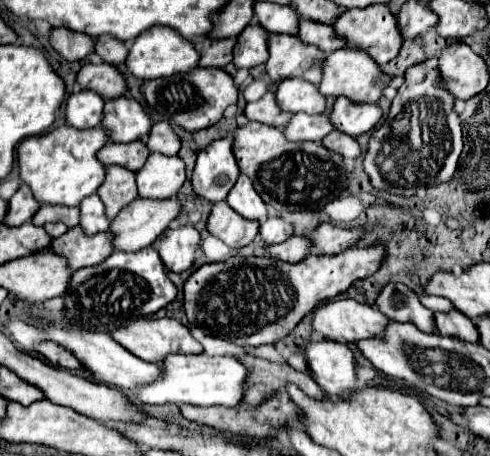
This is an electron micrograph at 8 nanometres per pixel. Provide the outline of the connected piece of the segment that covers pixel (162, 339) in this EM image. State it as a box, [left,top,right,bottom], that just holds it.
[109,319,203,363]

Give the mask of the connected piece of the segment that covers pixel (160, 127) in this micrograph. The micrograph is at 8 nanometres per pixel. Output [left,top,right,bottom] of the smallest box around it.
[147,121,181,155]

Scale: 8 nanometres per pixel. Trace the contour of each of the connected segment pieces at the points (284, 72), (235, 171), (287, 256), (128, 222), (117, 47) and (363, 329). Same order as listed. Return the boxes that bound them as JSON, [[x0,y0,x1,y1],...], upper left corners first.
[[265,35,325,85],[193,139,241,203],[265,237,311,263],[111,197,181,251],[95,35,129,65],[311,299,387,343]]

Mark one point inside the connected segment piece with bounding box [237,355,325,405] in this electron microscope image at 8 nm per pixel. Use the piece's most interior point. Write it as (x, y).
(264, 376)

